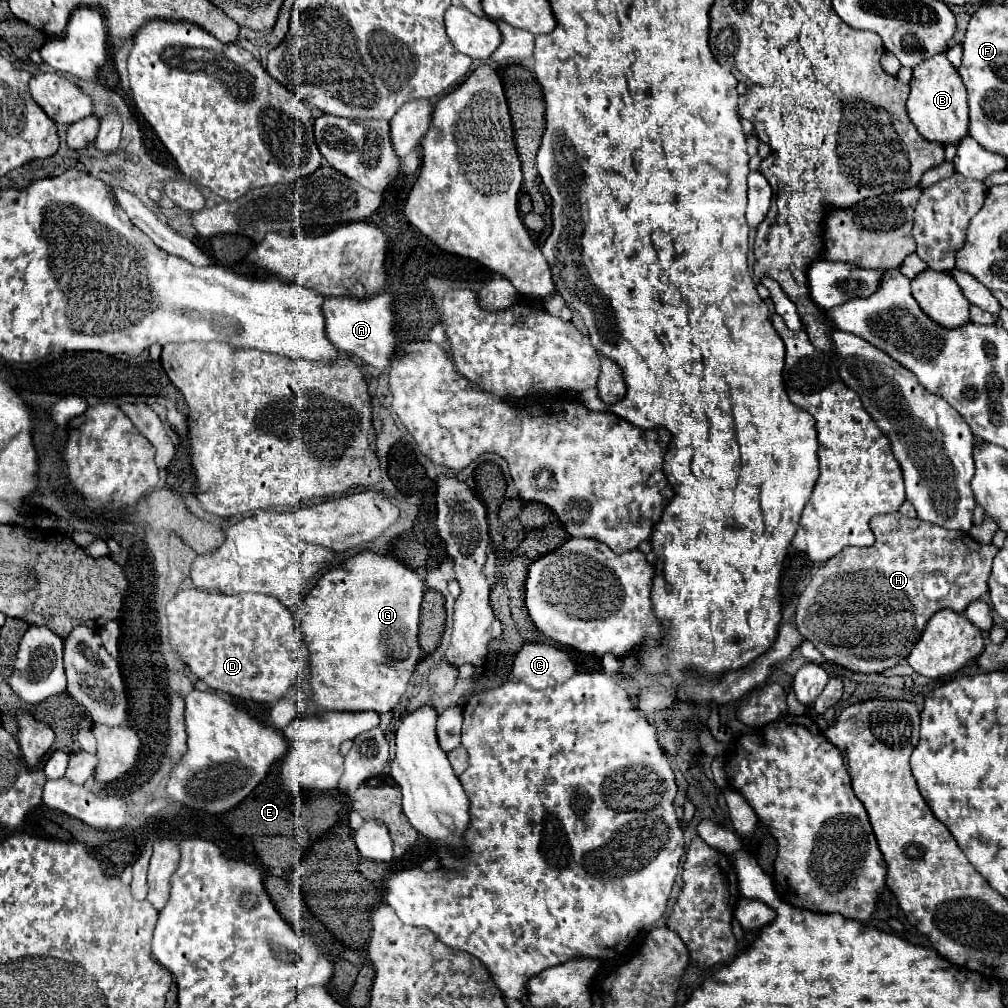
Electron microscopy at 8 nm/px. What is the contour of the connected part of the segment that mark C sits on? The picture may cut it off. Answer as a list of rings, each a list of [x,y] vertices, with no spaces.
[[[525,644],[513,662],[513,674],[519,682],[535,690],[545,690],[569,680],[575,674],[575,664],[557,646]]]

